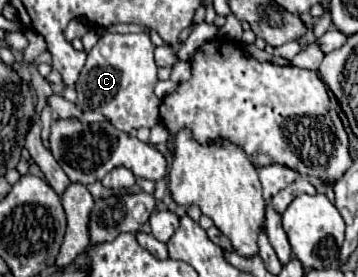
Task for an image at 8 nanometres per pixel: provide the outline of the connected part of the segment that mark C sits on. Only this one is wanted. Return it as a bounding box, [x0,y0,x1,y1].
[76,32,160,130]

